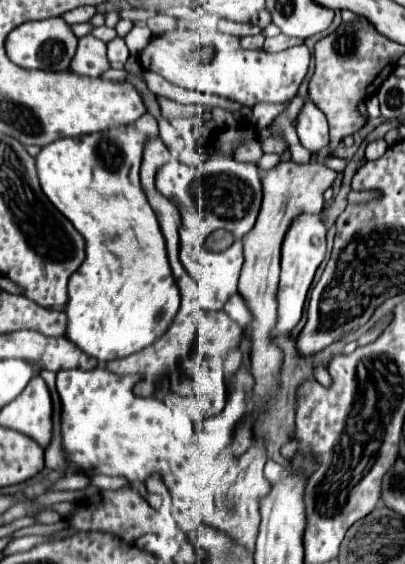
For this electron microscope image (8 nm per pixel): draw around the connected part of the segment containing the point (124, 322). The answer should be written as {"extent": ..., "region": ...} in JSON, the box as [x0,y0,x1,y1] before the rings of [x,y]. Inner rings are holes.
{"extent":[35,112,181,362],"region":[[[145,112],[131,128],[113,128],[81,138],[61,138],[41,148],[35,158],[43,194],[85,238],[85,262],[69,278],[65,336],[73,344],[77,344],[85,354],[97,358],[99,362],[125,358],[129,354],[139,352],[141,348],[147,348],[149,344],[153,344],[153,340],[161,338],[163,332],[169,330],[169,324],[173,322],[179,310],[181,298],[167,260],[165,238],[139,180],[143,144],[149,136],[157,134],[157,120],[149,112]]]}

